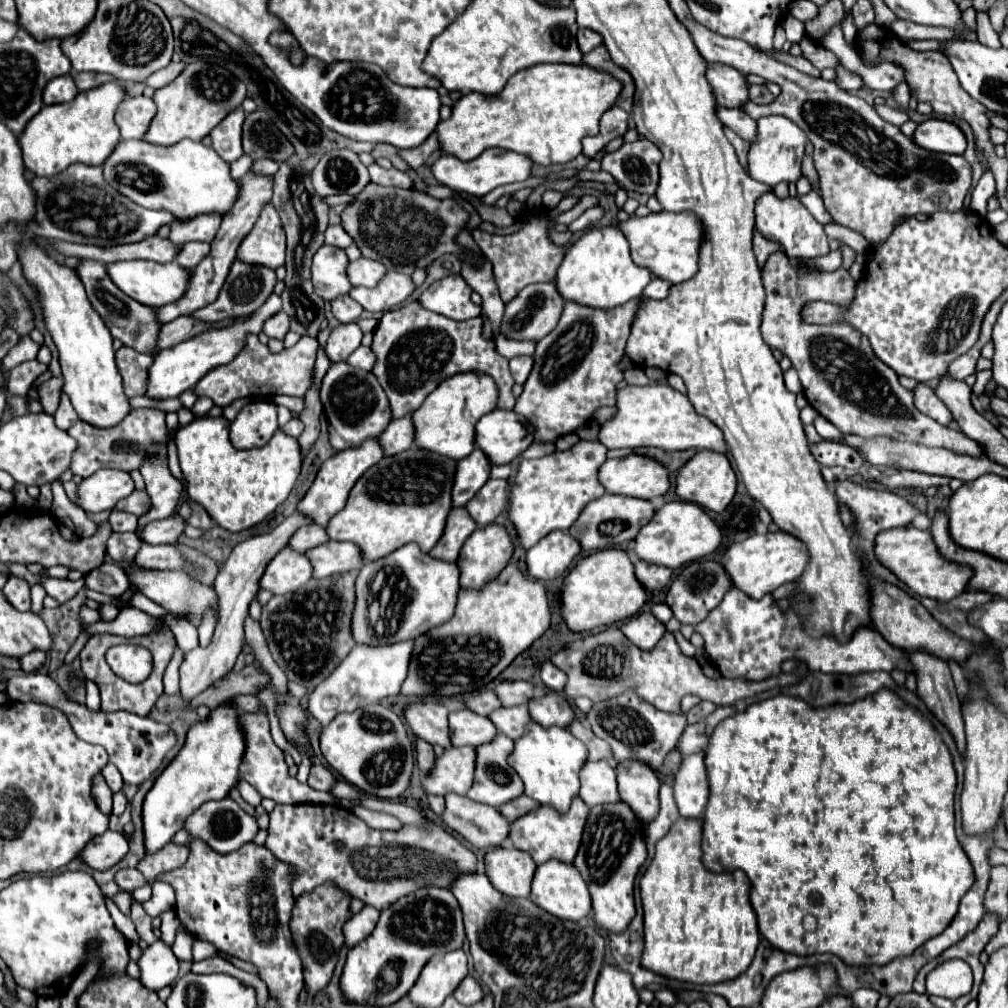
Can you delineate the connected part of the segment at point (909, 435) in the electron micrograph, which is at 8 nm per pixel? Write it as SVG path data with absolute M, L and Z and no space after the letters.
M774 252L762 268L762 282L768 296L762 320L764 342L790 358L810 406L814 406L814 410L830 420L840 432L862 438L884 436L912 444L924 442L920 446L946 448L972 458L986 456L984 446L962 434L962 430L942 426L918 412L912 402L912 392L900 386L894 370L880 362L872 352L868 338L858 330L846 324L810 326L800 320L800 310L810 300L832 300L836 304L850 302L856 282L850 278L848 270L838 268L826 274L798 272L784 252Z

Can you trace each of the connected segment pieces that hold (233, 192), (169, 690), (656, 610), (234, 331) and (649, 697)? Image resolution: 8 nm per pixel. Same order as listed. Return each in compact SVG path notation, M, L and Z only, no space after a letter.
M120 140L110 158L102 164L104 178L142 208L166 210L174 218L188 220L198 214L228 214L238 200L240 182L232 178L230 164L212 146L182 140L174 146L154 146L144 140Z
M176 648L172 662L168 664L166 672L164 672L164 694L172 696L172 694L180 694L180 684L178 684L178 662L182 662L182 652Z
M666 602L654 604L654 606L652 606L652 614L654 614L654 616L660 620L660 622L664 622L664 624L666 624L666 622L668 622L668 620L674 616L674 614L672 614L672 610L670 610L670 606L668 606Z
M272 294L266 304L256 310L254 316L248 316L248 318L242 318L242 320L236 320L234 326L228 326L228 328L222 328L222 330L208 330L204 334L198 334L194 336L192 340L186 340L186 342L180 342L172 348L164 348L164 350L158 350L154 354L154 362L152 366L148 368L148 388L146 388L146 396L148 398L154 398L154 400L168 400L168 398L178 398L182 392L194 388L194 384L210 370L210 368L216 368L216 366L222 366L222 364L228 364L242 348L242 342L244 342L244 336L248 332L254 332L258 334L262 330L262 322L270 316L274 316L278 310L282 308L282 298L278 294Z
M610 626L604 632L576 640L570 646L566 646L564 650L556 652L550 660L554 662L554 666L558 666L560 670L564 670L568 674L568 682L564 688L564 694L568 698L586 696L592 702L602 702L602 700L614 698L626 690L632 690L640 698L644 698L646 702L654 704L658 710L664 710L664 712L680 712L680 700L686 694L694 694L700 700L712 700L718 706L736 704L742 698L752 698L764 690L778 686L778 684L798 682L806 672L806 666L802 664L800 670L794 672L792 676L776 676L766 682L746 682L746 680L728 680L728 678L714 680L704 674L704 670L696 658L690 658L680 650L672 632L666 632L662 636L662 640L652 650L646 652L646 650L640 650L638 646L634 646L628 638L624 638L624 634L618 630L618 626Z

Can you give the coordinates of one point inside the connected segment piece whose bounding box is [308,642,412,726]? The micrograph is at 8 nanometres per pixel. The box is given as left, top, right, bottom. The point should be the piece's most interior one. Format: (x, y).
(366, 675)

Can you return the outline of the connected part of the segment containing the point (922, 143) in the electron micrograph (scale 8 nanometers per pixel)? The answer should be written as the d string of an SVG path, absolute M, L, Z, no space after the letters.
M928 118L922 124L918 124L916 132L912 134L912 140L916 146L930 152L962 154L966 150L966 138L960 132L960 128L936 118Z

